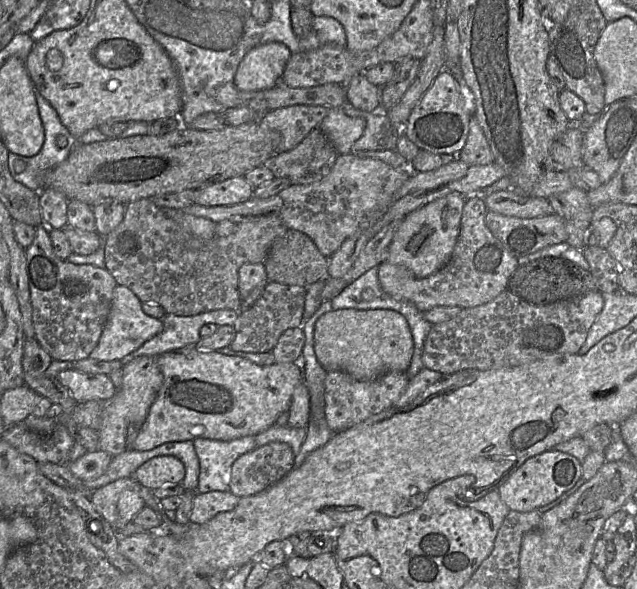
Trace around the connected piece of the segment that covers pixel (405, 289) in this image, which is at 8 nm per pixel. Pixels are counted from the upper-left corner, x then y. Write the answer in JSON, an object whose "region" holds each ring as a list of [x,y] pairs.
{"region":[[[466,196],[455,247],[441,269],[427,277],[418,278],[407,267],[384,261],[378,266],[382,290],[397,300],[413,303],[421,312],[425,312],[437,306],[473,308],[492,301],[507,289],[509,278],[519,266],[518,259],[486,226],[488,209],[484,197]]]}

